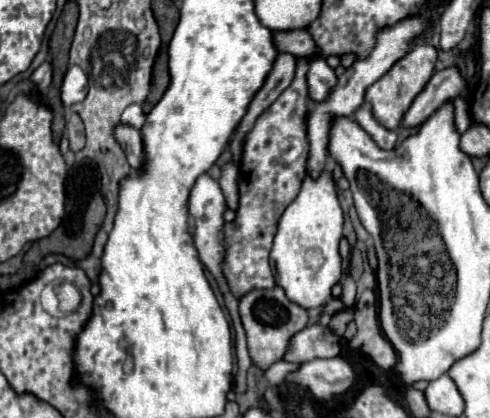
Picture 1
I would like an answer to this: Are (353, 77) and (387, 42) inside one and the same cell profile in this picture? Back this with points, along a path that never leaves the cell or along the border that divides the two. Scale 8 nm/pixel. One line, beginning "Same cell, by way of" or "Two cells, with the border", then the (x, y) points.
Same cell, by way of (374, 63)

